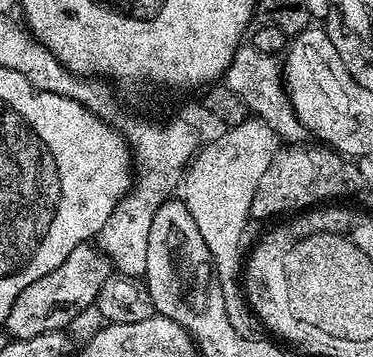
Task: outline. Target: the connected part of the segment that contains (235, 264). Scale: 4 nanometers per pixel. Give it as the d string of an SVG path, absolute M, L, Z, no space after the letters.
M247 117L240 125L227 126L214 138L218 137L211 143L209 140L190 160L190 166L180 180L180 198L186 211L192 213L192 221L196 221L200 237L204 237L204 245L208 245L210 261L215 265L218 284L224 293L224 309L228 313L228 321L232 321L232 329L236 329L236 333L245 339L261 339L263 328L240 282L244 271L242 238L246 235L246 223L251 222L250 210L256 185L260 185L264 169L272 165L272 157L276 157L280 140L259 117Z

